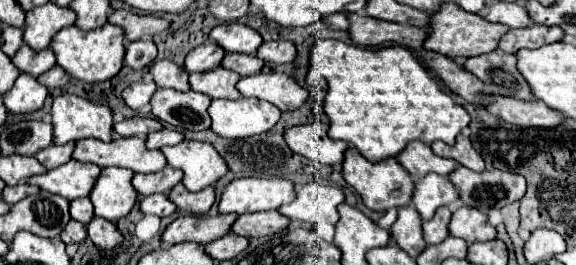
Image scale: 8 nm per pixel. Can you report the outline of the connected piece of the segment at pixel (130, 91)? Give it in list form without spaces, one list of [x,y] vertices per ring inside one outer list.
[[[150,81],[150,83],[134,83],[134,85],[126,87],[122,97],[128,107],[132,107],[134,111],[140,111],[144,105],[150,103],[154,93],[156,93],[156,83]]]

